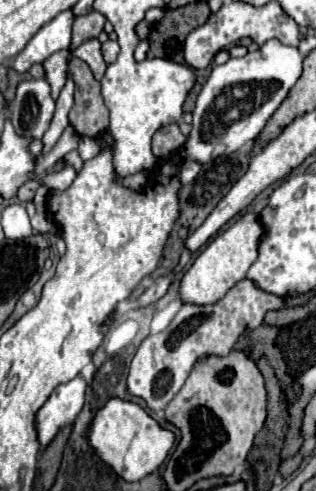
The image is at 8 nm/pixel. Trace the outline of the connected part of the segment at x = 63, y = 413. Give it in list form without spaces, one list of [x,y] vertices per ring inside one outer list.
[[[76,377],[60,387],[54,389],[54,393],[46,399],[46,403],[36,413],[36,435],[40,449],[46,449],[56,433],[68,425],[68,421],[74,421],[84,405],[84,389],[86,383]]]

